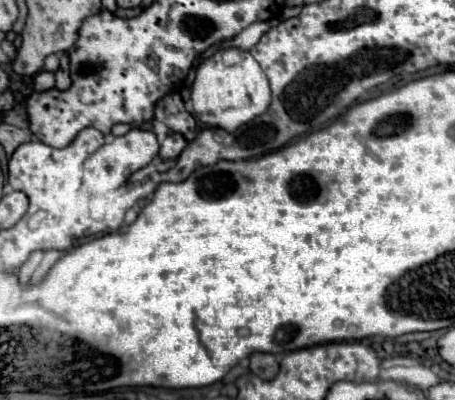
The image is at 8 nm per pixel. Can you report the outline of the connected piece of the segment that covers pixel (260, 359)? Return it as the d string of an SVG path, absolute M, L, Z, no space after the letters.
M254 353L250 357L250 371L264 381L270 381L278 373L278 361L270 353Z

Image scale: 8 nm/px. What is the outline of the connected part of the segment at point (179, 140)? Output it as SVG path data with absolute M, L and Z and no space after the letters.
M170 133L170 135L162 141L158 157L160 157L160 159L176 159L176 157L182 153L184 147L186 147L186 139L184 139L180 133Z

